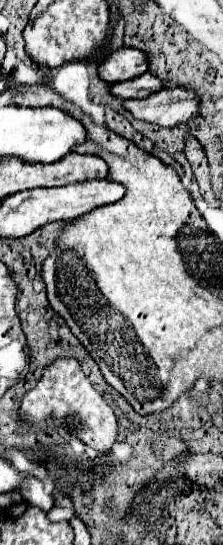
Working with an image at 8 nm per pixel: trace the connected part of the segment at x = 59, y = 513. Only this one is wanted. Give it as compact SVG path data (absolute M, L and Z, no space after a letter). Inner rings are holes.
M53 507L49 512L46 513L48 520L52 522L69 520L72 516L76 516L76 513L69 508Z

